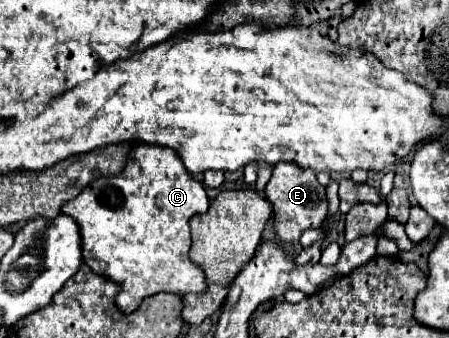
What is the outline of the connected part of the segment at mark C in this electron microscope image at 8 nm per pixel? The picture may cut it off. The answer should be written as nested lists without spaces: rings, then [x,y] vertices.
[[[133,142],[125,170],[85,186],[79,196],[61,206],[61,214],[73,216],[79,226],[83,262],[121,286],[115,304],[123,314],[131,314],[143,298],[159,292],[183,296],[205,290],[203,270],[189,260],[189,218],[207,208],[203,184],[185,170],[171,148]]]

